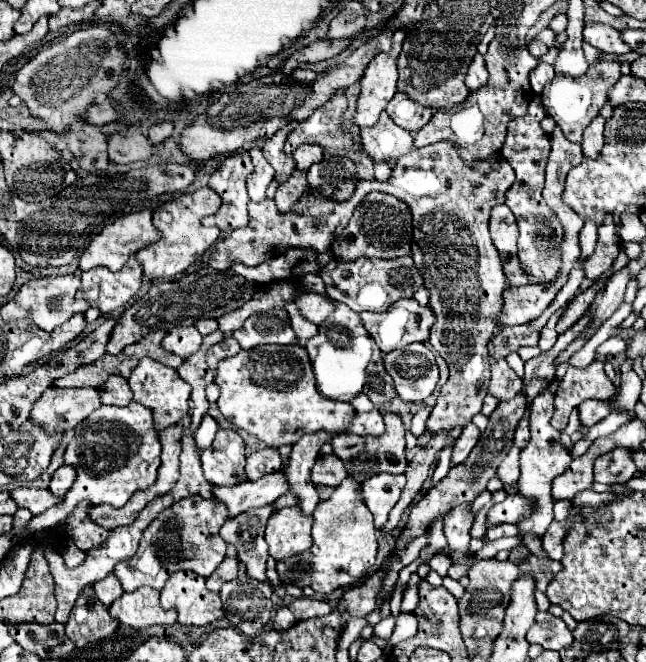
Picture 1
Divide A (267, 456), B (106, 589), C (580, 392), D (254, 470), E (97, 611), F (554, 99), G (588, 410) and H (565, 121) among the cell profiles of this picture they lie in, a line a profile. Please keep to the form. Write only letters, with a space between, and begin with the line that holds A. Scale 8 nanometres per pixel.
A D
B
C
E
F H
G

